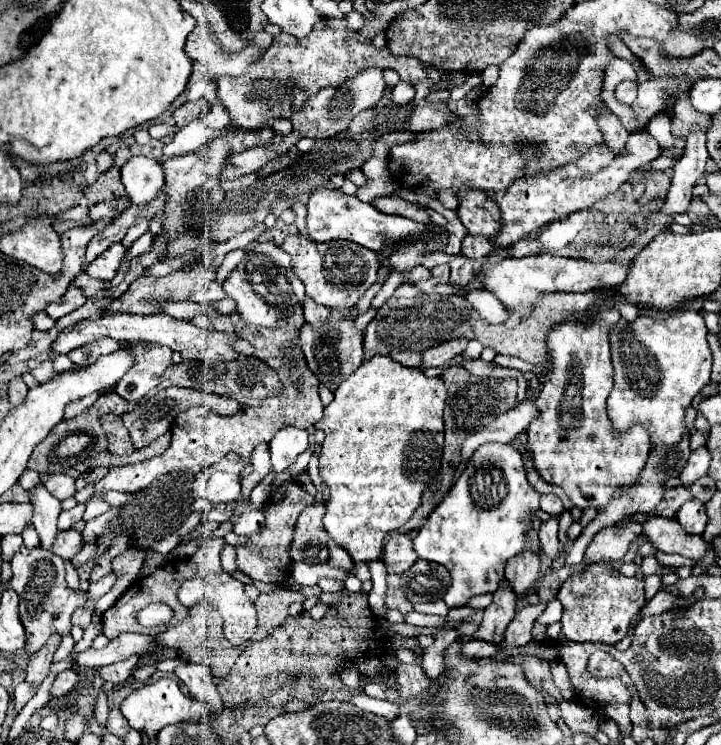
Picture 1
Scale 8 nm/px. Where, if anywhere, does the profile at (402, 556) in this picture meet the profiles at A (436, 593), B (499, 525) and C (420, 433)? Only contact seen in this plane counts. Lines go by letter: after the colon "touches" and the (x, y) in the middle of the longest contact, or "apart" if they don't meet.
A: touches (409, 567)
B: touches (414, 550)
C: touches (382, 549)

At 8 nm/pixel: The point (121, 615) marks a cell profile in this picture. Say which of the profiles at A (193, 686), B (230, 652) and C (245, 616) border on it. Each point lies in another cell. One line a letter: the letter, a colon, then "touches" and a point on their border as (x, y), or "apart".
A: apart
B: touches (181, 619)
C: touches (178, 598)

